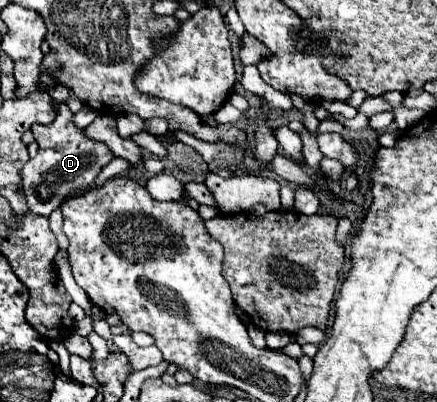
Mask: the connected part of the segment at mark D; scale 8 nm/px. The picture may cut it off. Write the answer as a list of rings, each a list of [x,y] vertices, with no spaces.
[[[61,104],[61,108],[57,108],[57,118],[51,124],[35,124],[31,128],[39,144],[39,154],[23,166],[21,180],[29,210],[45,218],[49,218],[49,214],[61,206],[61,202],[67,198],[67,192],[91,184],[101,168],[113,160],[113,152],[109,152],[105,144],[85,138],[81,130],[71,122],[71,116],[73,114],[67,104]]]

